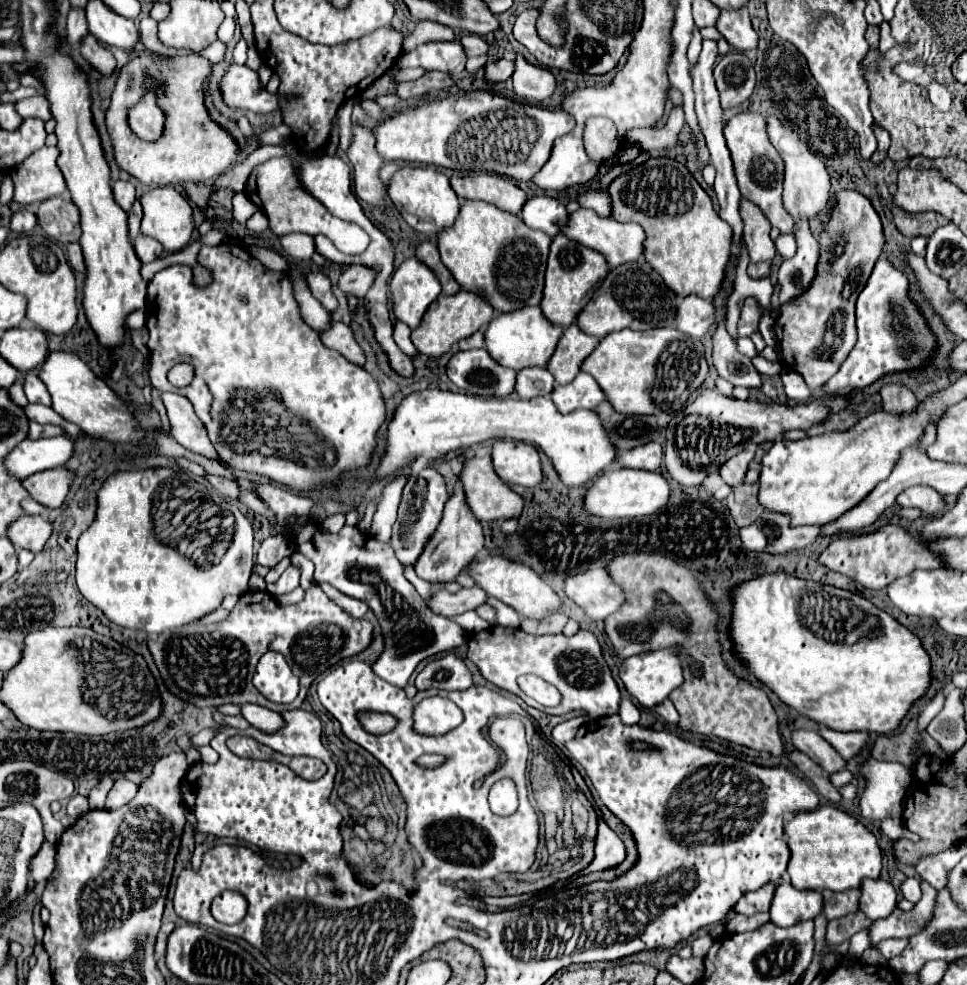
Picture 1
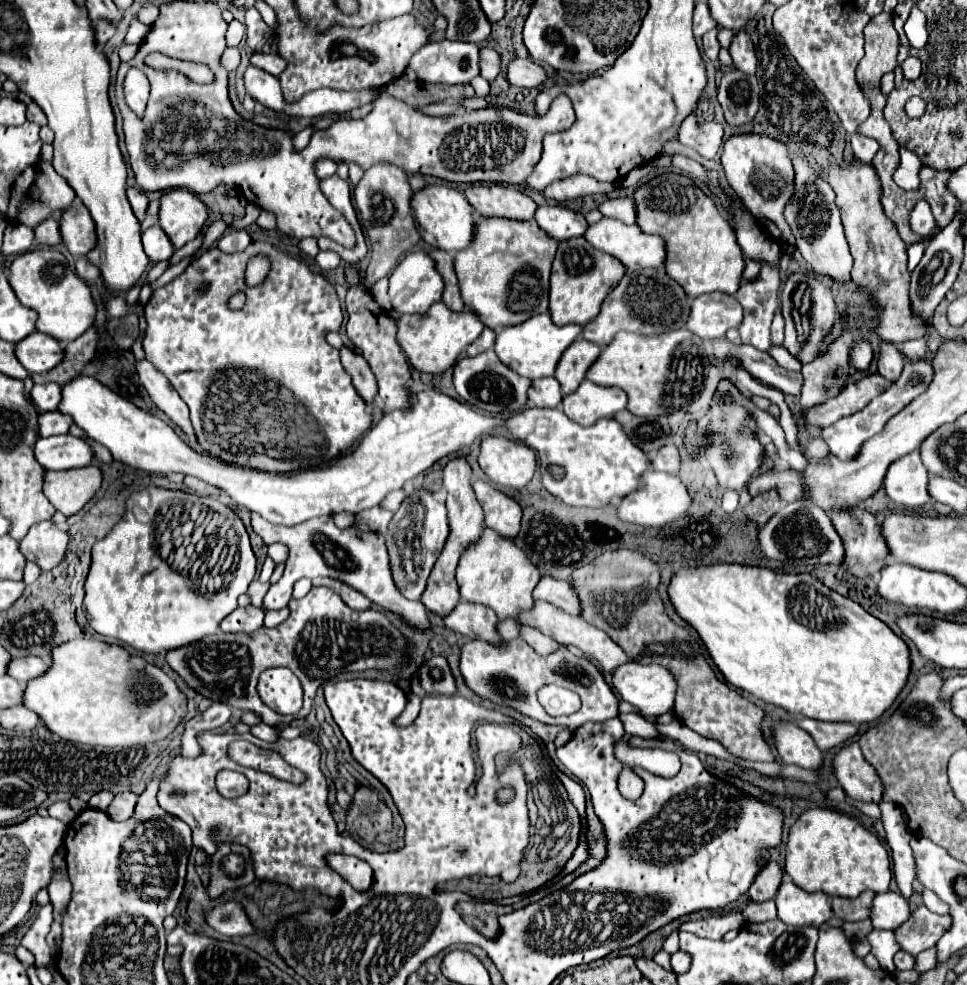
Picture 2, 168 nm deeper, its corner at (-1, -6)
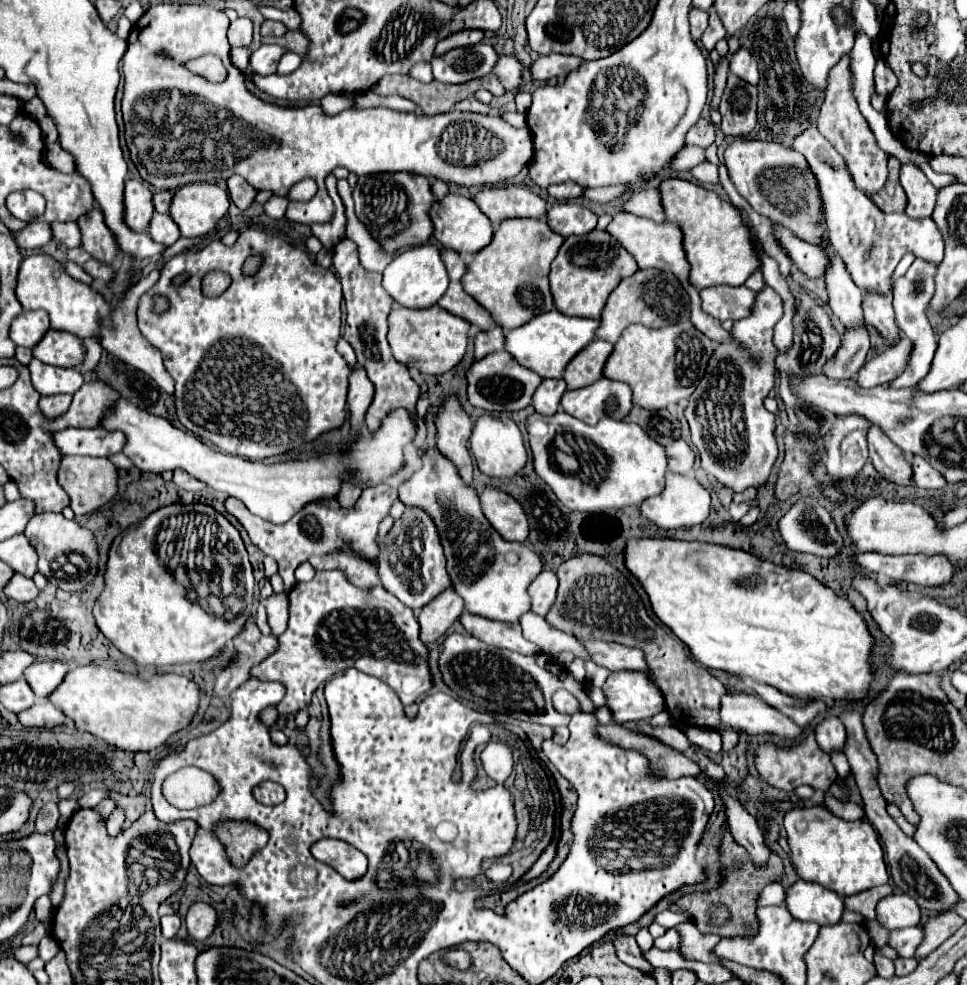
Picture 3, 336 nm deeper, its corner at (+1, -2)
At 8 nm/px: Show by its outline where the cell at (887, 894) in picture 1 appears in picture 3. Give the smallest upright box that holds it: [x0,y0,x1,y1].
[877,894,921,930]

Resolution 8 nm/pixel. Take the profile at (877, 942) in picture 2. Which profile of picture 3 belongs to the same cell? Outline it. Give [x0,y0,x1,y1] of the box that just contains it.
[889,926,923,958]

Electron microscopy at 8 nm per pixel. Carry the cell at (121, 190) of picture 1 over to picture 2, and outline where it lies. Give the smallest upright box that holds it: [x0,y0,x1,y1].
[127,188,149,222]

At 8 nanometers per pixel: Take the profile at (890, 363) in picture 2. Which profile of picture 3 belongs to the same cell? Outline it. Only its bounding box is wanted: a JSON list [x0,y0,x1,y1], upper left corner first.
[863,292,899,346]

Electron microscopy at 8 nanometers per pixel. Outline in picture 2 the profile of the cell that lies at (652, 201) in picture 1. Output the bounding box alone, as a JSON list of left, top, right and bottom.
[633,172,745,298]

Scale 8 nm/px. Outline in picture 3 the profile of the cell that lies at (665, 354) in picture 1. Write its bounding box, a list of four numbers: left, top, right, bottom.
[605,322,713,410]

